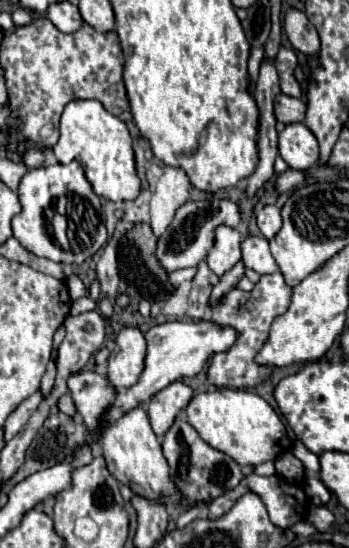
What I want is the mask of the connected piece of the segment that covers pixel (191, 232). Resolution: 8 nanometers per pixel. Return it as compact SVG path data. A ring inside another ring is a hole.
M203 200L203 202L185 202L171 226L167 228L167 232L163 236L159 236L157 242L157 258L161 262L161 266L167 272L179 270L179 268L187 268L187 266L197 266L209 252L211 244L213 244L213 230L219 224L227 224L227 226L237 226L239 224L239 204L229 202L229 200Z

